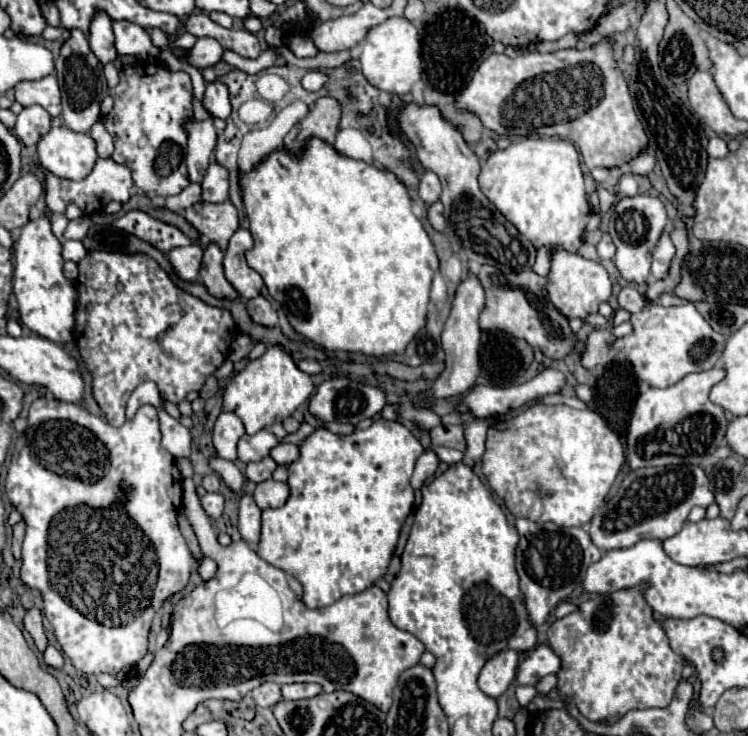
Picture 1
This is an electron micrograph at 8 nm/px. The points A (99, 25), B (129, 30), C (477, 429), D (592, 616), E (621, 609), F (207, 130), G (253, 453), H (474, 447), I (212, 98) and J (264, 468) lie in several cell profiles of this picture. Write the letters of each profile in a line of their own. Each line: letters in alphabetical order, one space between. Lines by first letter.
A
B
C H
D E
F
G
I
J

